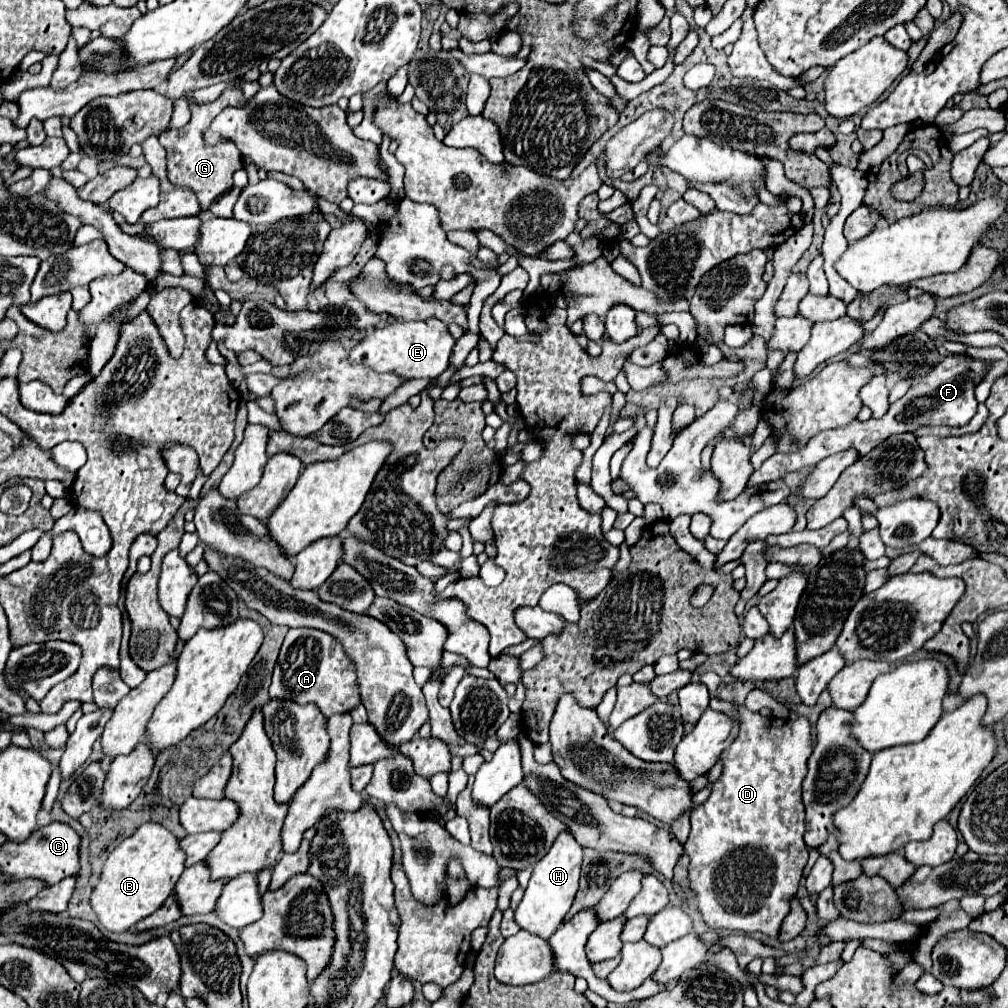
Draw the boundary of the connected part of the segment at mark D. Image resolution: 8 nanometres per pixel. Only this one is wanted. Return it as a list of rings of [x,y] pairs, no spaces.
[[[737,705],[737,713],[741,717],[741,731],[731,747],[721,753],[723,775],[713,783],[709,799],[691,811],[691,833],[685,843],[685,853],[691,857],[689,881],[697,893],[697,905],[703,921],[709,927],[747,933],[759,931],[777,939],[781,923],[789,913],[789,901],[795,897],[807,865],[801,781],[807,775],[807,759],[813,749],[811,725],[805,717],[761,717],[741,705]]]

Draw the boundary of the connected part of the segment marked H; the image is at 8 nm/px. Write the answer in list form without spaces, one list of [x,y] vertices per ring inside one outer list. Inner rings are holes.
[[[561,831],[561,835],[557,835],[555,843],[551,845],[549,853],[541,861],[537,861],[537,865],[533,867],[525,895],[519,907],[515,909],[515,921],[519,923],[521,929],[527,929],[545,939],[549,939],[557,931],[557,927],[563,923],[563,917],[567,915],[575,899],[575,893],[579,889],[581,863],[583,863],[581,845],[573,839],[569,831]]]

